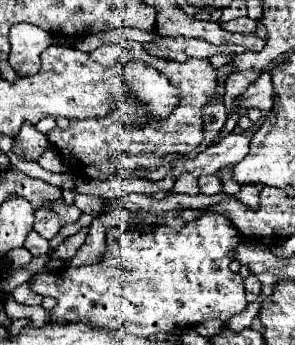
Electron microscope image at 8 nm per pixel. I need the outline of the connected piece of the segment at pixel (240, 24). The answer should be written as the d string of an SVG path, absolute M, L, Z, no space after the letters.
M233 18L233 20L229 20L229 22L219 22L221 24L221 28L225 28L225 30L229 30L229 32L241 32L241 34L251 34L251 32L255 32L255 20L251 20L251 18Z

